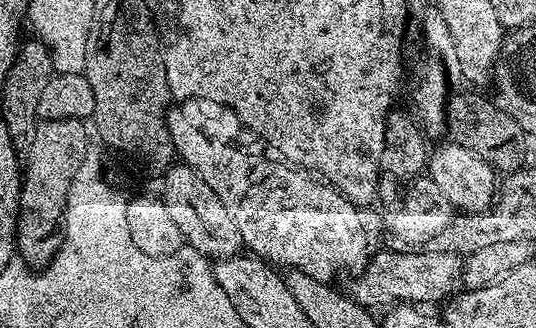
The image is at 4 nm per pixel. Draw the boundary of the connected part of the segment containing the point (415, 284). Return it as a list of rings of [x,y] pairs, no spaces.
[[[380,250],[377,254],[375,251],[369,257],[368,265],[358,274],[360,283],[357,284],[356,293],[354,293],[354,299],[358,305],[376,308],[379,302],[388,302],[391,298],[398,298],[394,300],[403,300],[408,304],[440,301],[443,303],[457,289],[455,288],[456,282],[458,286],[458,279],[462,274],[462,262],[457,255],[404,253],[408,254],[395,254],[392,250]]]

